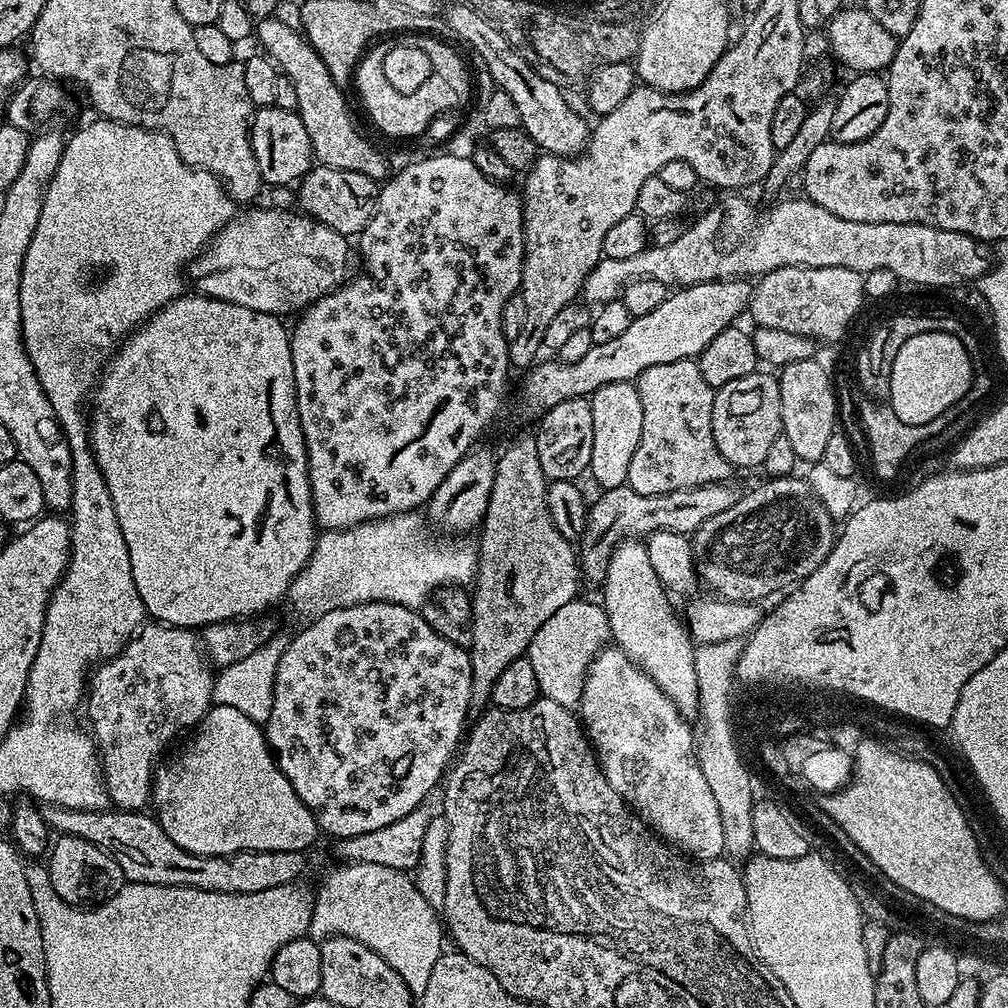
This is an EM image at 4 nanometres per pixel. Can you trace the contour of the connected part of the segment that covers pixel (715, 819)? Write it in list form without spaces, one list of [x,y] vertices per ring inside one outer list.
[[[605,646],[601,648],[600,653],[592,660],[592,665],[588,667],[588,676],[582,686],[580,703],[578,705],[578,716],[582,721],[582,727],[587,735],[588,742],[592,746],[592,751],[596,753],[596,759],[600,762],[600,770],[604,773],[606,782],[624,800],[624,803],[664,841],[665,844],[671,844],[673,848],[679,850],[683,855],[693,860],[719,860],[725,855],[723,834],[722,834],[722,817],[718,812],[718,805],[714,802],[713,791],[710,790],[699,769],[699,763],[696,761],[696,750],[694,747],[694,732],[688,729],[689,721],[680,715],[679,710],[662,694],[660,687],[652,681],[650,677],[632,661],[621,648],[615,646]]]

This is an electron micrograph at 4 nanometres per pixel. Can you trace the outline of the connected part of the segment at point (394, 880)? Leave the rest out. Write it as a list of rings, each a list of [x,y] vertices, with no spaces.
[[[344,862],[335,866],[336,868],[321,880],[319,886],[315,887],[313,893],[315,904],[308,927],[308,936],[319,944],[330,937],[354,938],[368,949],[374,950],[380,958],[386,961],[406,982],[407,988],[414,996],[424,993],[434,963],[444,952],[444,946],[442,946],[444,930],[437,911],[424,900],[415,881],[405,872],[373,863]]]

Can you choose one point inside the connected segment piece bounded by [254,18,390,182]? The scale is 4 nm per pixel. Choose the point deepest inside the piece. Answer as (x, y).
(336, 143)

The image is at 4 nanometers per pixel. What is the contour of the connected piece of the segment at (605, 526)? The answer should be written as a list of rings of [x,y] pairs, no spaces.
[[[720,481],[718,483],[703,484],[697,488],[679,488],[668,491],[666,494],[642,495],[634,491],[628,485],[622,487],[612,487],[601,491],[600,496],[589,505],[587,526],[584,528],[584,535],[578,544],[578,563],[583,579],[588,580],[596,586],[603,585],[604,575],[608,569],[608,560],[612,556],[613,550],[621,540],[647,538],[663,529],[668,529],[674,533],[691,535],[700,528],[702,522],[708,521],[715,514],[728,510],[730,506],[741,500],[744,488],[734,481]]]

